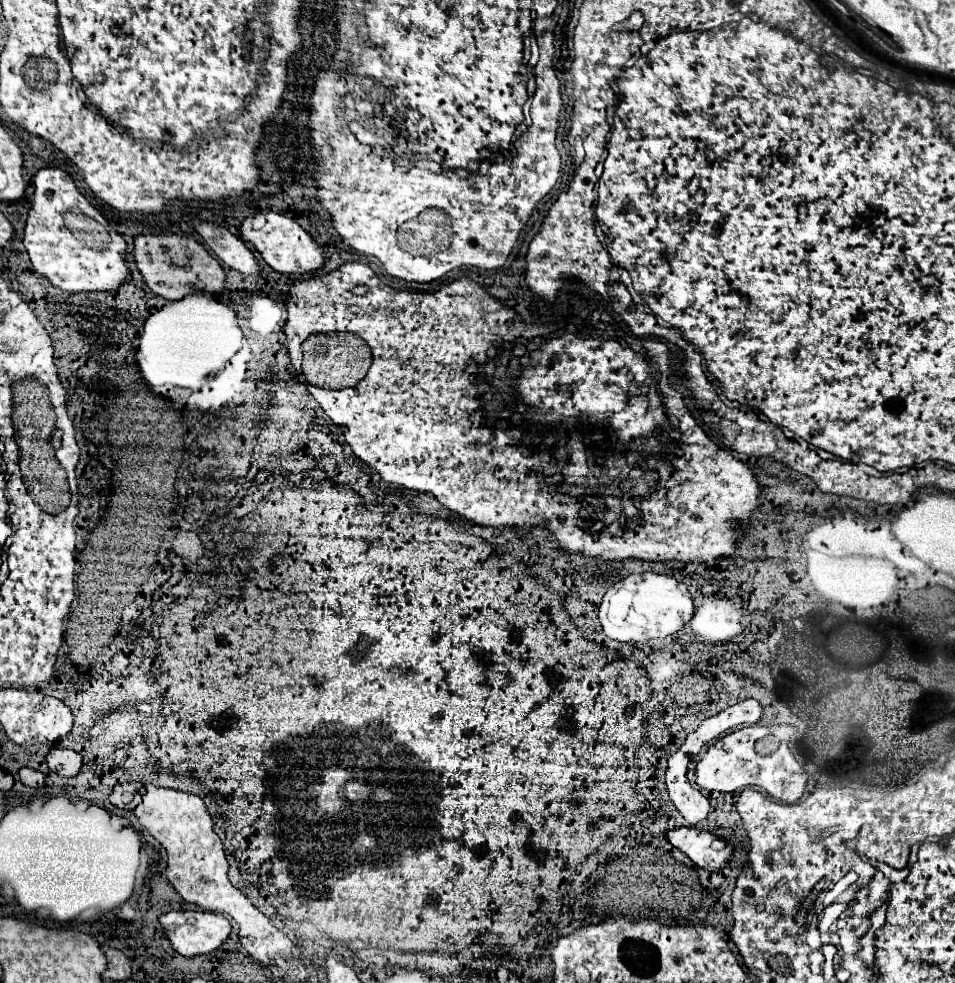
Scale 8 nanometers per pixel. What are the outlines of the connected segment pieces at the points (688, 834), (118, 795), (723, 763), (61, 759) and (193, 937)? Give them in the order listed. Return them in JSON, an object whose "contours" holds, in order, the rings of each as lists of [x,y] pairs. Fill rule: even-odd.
{"contours":[[[[677,828],[665,832],[667,842],[689,856],[699,868],[705,870],[721,870],[729,856],[733,854],[733,846],[725,840],[713,836],[711,832],[703,832],[697,828]]],[[[127,782],[127,784],[117,784],[109,796],[109,802],[117,808],[123,810],[133,810],[139,802],[141,802],[141,786],[135,782]]],[[[747,726],[741,730],[735,730],[723,738],[719,738],[717,742],[713,742],[709,746],[709,750],[703,754],[703,758],[695,764],[695,782],[701,790],[717,790],[717,792],[739,792],[747,786],[759,786],[763,788],[769,796],[773,796],[779,802],[797,802],[807,786],[807,772],[803,770],[803,766],[799,766],[799,762],[795,762],[793,754],[789,752],[787,740],[797,732],[797,728],[793,726]],[[773,734],[779,738],[779,748],[777,752],[769,754],[769,756],[759,756],[753,750],[755,740],[759,740],[761,736]]],[[[51,748],[45,760],[49,770],[59,776],[75,776],[83,764],[81,756],[75,750],[63,750],[63,748]]],[[[179,910],[159,916],[159,924],[181,956],[199,956],[217,950],[229,936],[231,926],[221,914],[203,910]]]]}

